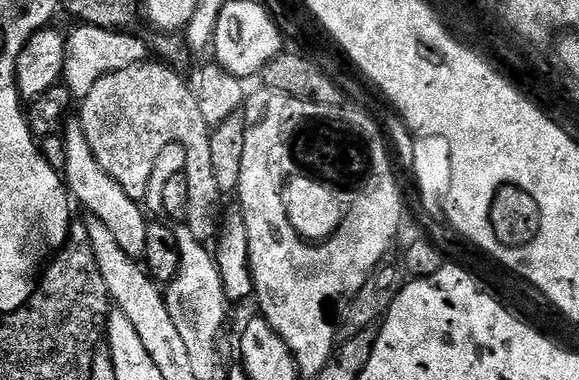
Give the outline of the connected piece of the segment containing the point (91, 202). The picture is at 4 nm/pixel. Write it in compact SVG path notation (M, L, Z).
M69 119L62 135L66 146L66 166L62 179L71 199L77 205L80 203L89 212L87 215L91 219L102 222L102 226L110 234L110 238L114 238L114 242L124 251L125 256L129 258L143 257L146 250L146 230L149 226L149 221L144 220L145 209L137 201L130 199L122 190L122 186L118 186L118 182L114 182L114 178L110 178L110 174L106 174L106 170L102 170L102 166L98 166L98 162L90 150L90 142L86 142L86 134L82 130L79 119Z

